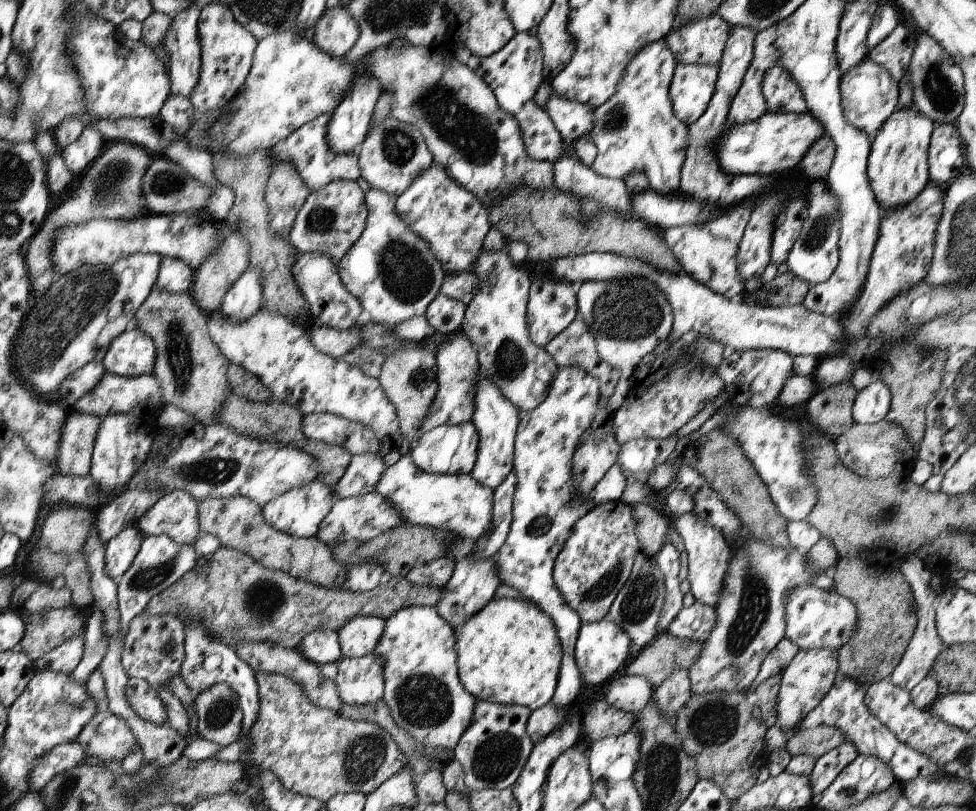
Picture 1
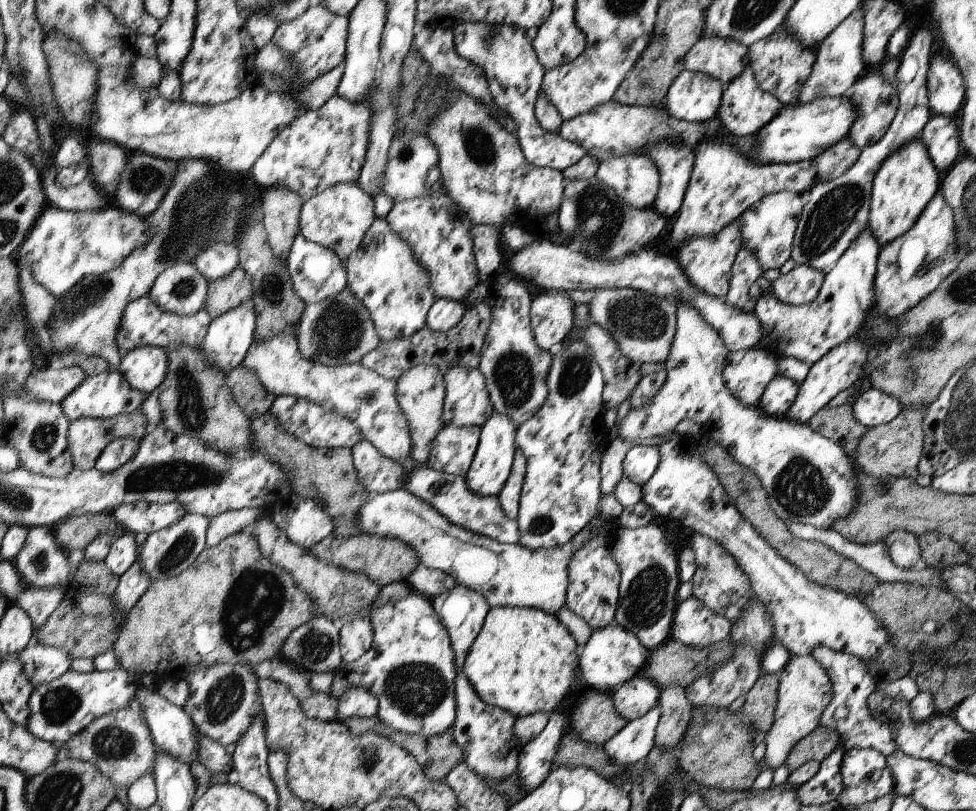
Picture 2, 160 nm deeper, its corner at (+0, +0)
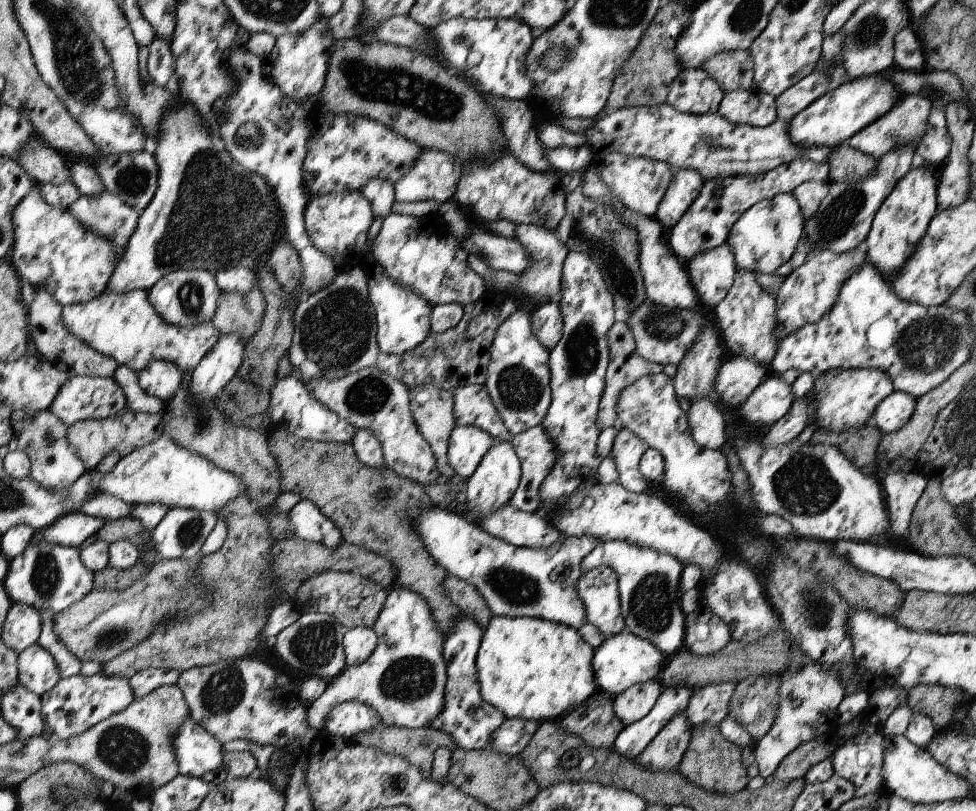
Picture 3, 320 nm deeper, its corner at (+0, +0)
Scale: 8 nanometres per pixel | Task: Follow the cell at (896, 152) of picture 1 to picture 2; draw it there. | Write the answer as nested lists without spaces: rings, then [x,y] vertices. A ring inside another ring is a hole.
[[[920,136],[910,140],[900,150],[890,152],[888,158],[880,164],[882,166],[880,170],[876,170],[876,176],[872,180],[869,224],[882,249],[884,244],[892,242],[894,238],[902,236],[906,230],[914,226],[930,198],[940,189],[943,175],[935,169]]]

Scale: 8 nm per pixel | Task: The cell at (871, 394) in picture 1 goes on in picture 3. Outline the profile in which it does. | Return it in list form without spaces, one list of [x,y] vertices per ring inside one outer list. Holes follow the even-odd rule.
[[[893,391],[890,396],[882,398],[871,418],[881,434],[896,432],[910,420],[914,404],[915,399],[910,394]]]

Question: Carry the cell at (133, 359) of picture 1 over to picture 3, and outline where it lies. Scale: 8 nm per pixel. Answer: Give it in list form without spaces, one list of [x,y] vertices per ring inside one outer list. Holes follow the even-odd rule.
[[[152,360],[149,366],[138,372],[140,388],[149,396],[160,398],[162,403],[178,392],[184,378],[177,364],[166,360]]]

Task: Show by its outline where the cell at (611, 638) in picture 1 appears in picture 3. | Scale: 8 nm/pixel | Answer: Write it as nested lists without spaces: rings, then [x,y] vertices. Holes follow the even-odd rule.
[[[625,630],[604,638],[602,644],[594,649],[594,658],[592,658],[594,680],[599,690],[614,697],[634,684],[643,684],[648,680],[658,679],[666,660],[665,655],[648,640]]]

